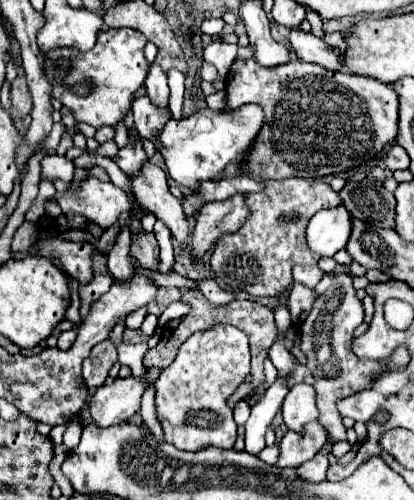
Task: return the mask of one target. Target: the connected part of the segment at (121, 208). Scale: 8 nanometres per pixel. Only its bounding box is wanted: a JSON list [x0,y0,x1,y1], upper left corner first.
[56,176,136,228]

